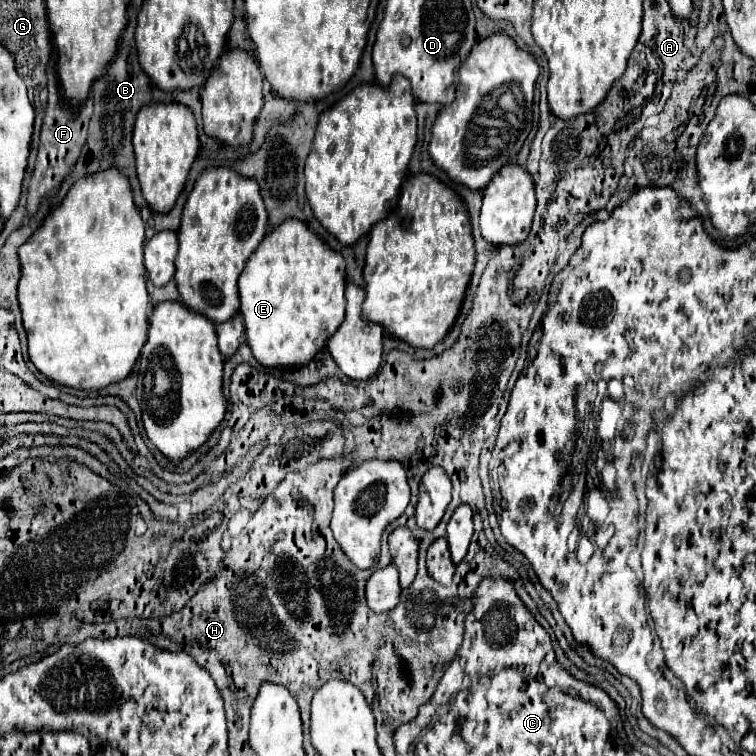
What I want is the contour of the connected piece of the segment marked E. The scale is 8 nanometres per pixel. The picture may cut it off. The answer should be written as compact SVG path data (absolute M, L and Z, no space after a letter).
M285 220L279 224L249 258L239 276L241 314L245 322L247 344L261 366L293 368L305 366L327 346L329 336L337 332L345 318L345 260L341 254L321 242L301 220Z

